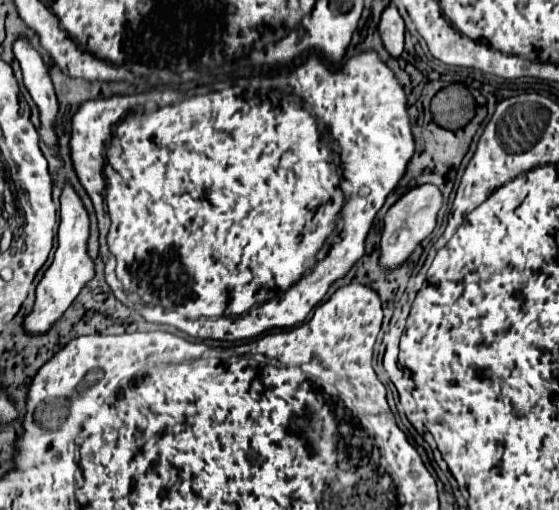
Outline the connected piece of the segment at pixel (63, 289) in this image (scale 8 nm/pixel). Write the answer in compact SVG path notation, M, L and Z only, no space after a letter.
M64 182L60 194L60 230L58 230L58 250L52 266L44 272L38 288L36 302L30 316L24 320L24 326L30 334L44 334L72 304L78 292L94 278L94 262L88 256L88 236L90 236L90 218L88 212L72 188L70 182Z

